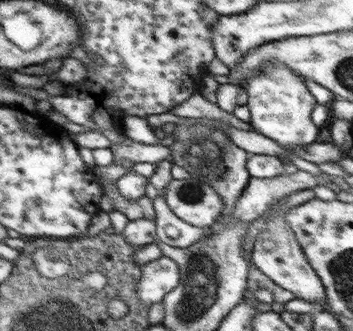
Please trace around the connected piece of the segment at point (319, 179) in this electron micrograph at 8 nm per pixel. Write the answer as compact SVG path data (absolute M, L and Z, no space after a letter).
M298 170L296 173L280 175L272 179L258 179L250 177L248 185L236 201L232 216L236 220L252 222L265 215L269 207L278 202L280 198L288 197L294 192L305 189L314 189L318 184L326 185L332 182L330 175L313 175Z

